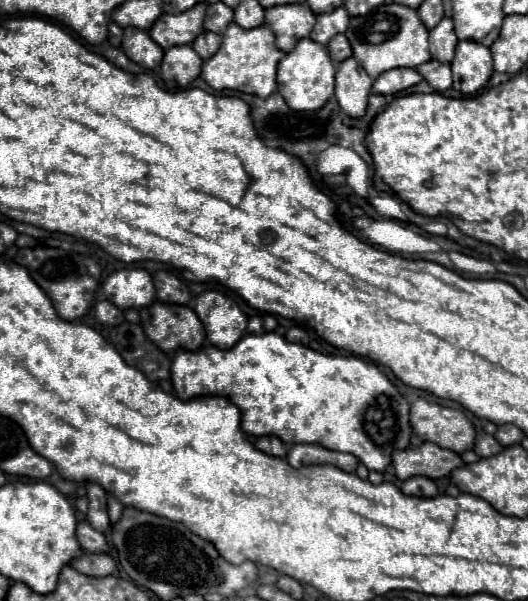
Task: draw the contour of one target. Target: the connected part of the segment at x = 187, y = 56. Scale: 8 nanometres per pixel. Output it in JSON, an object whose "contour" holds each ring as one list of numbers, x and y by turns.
{"contour":[[192,45,170,47,164,53,162,79,168,89,188,87,200,75,200,69,202,69,202,59,192,49]]}

